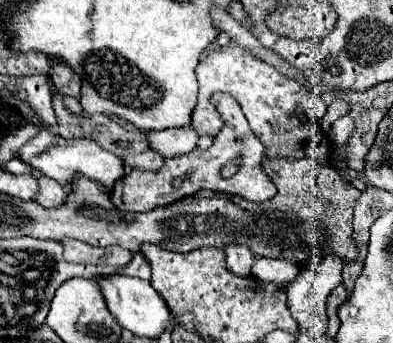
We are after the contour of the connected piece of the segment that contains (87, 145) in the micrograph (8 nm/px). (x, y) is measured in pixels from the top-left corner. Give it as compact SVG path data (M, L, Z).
M38 131L20 151L16 151L16 157L28 163L32 169L38 169L40 173L56 179L66 189L72 185L74 173L82 173L88 179L92 179L98 185L112 187L122 175L124 175L124 161L108 151L104 151L96 141L92 139L64 139L60 135L54 135L50 131Z

